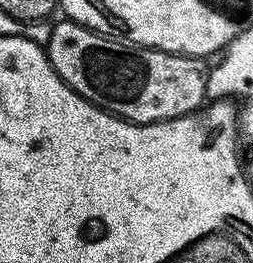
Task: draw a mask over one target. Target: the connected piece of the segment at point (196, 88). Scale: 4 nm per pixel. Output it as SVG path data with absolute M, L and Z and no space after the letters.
M61 18L49 30L51 66L84 100L132 124L154 124L195 112L207 100L207 64L200 56L180 56L158 48L140 48Z

